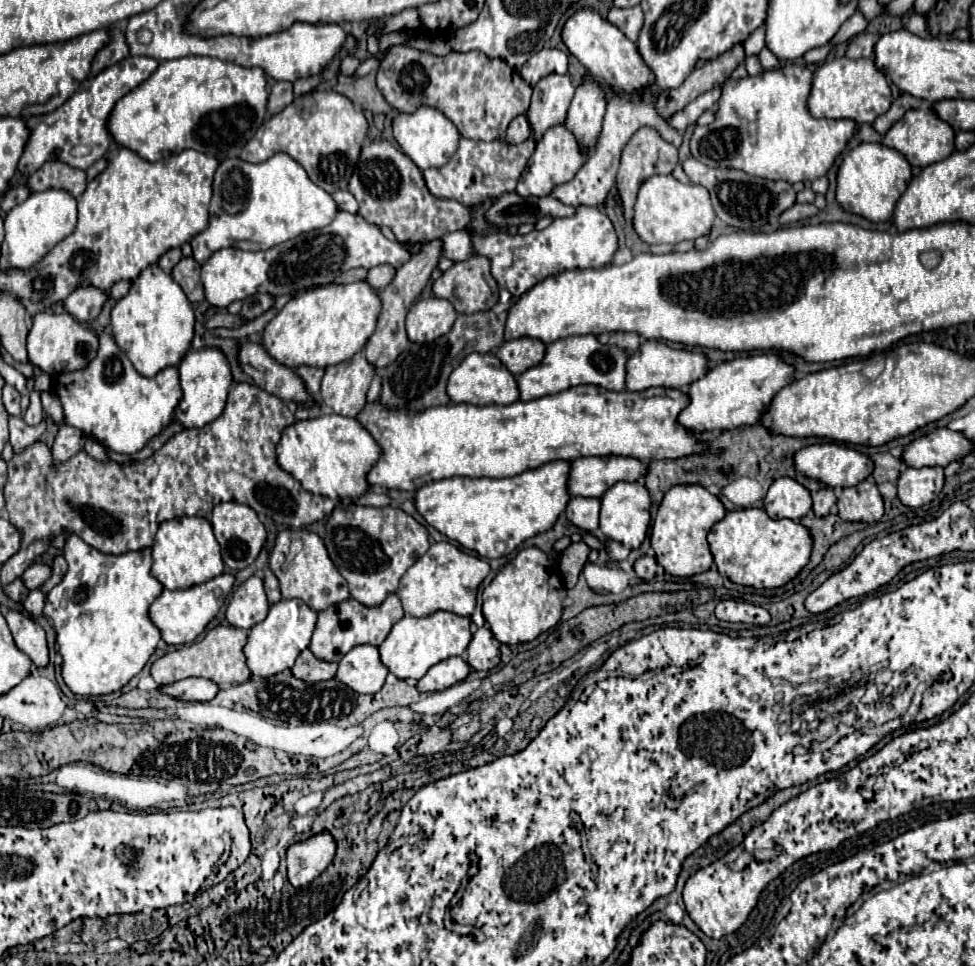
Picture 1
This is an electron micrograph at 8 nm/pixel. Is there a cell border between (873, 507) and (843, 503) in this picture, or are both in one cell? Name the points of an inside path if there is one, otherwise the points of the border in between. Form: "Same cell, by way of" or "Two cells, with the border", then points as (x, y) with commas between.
Same cell, by way of (858, 511)

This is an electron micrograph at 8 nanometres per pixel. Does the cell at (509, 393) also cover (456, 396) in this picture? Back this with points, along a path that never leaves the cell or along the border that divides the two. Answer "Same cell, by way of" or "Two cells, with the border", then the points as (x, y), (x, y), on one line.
Same cell, by way of (499, 377), (480, 377)

